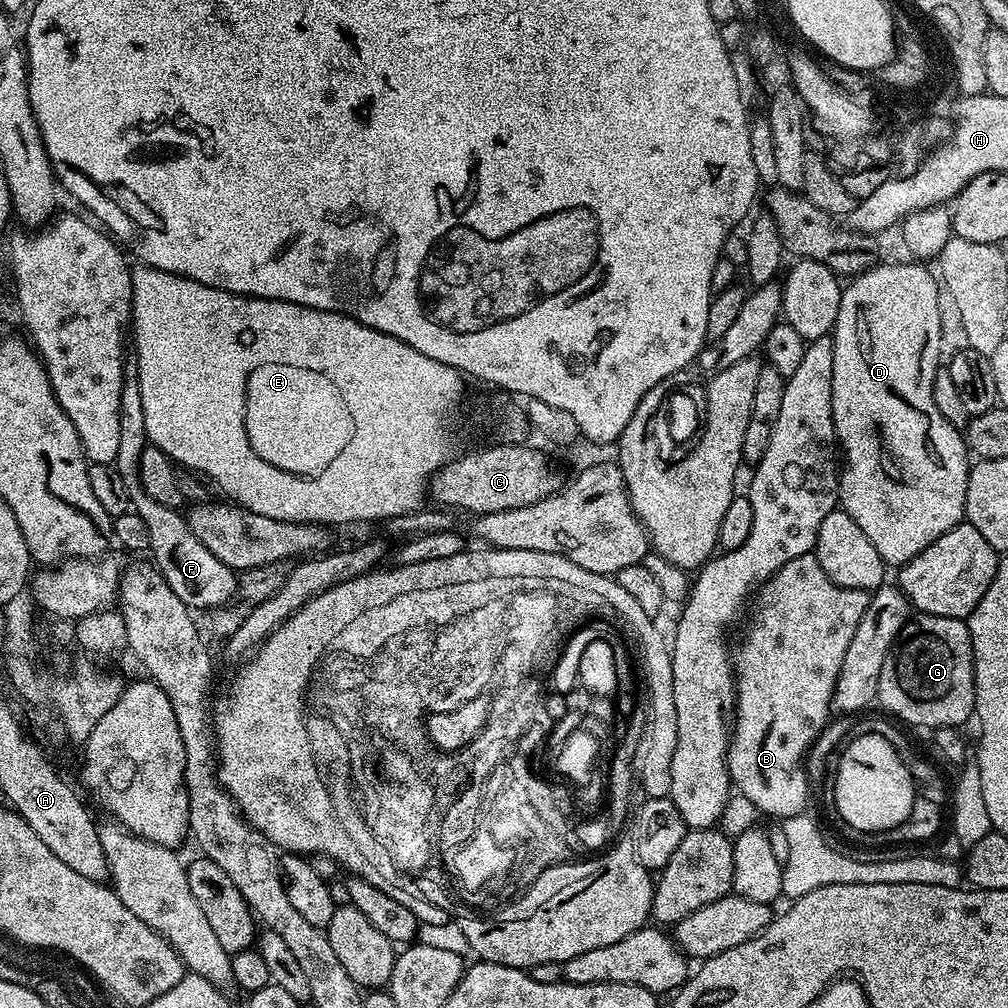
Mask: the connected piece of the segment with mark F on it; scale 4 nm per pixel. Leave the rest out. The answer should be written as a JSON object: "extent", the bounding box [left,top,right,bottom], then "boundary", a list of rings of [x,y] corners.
{"extent":[114,363,238,610],"boundary":[[[125,363],[120,403],[122,423],[114,467],[118,470],[118,474],[122,474],[122,482],[126,486],[131,507],[142,518],[142,522],[146,522],[147,551],[152,552],[151,563],[166,578],[166,586],[170,586],[170,590],[174,590],[174,594],[182,598],[182,602],[189,610],[197,610],[196,608],[211,610],[231,605],[238,592],[238,576],[234,569],[218,562],[218,558],[214,558],[214,554],[210,554],[210,550],[206,550],[206,546],[202,546],[202,542],[194,538],[183,511],[162,506],[162,502],[154,502],[154,498],[150,498],[150,494],[142,490],[138,462],[142,450],[150,444],[146,434],[146,414],[142,414],[144,394],[145,389],[142,387],[135,363]]]}

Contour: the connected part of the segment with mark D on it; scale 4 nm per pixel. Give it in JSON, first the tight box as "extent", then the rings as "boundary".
{"extent":[830,262,970,566],"boundary":[[[908,262],[912,264],[883,264],[877,263],[862,275],[849,279],[843,285],[838,306],[838,318],[836,326],[830,335],[834,346],[834,378],[832,379],[832,417],[834,418],[834,430],[836,431],[836,443],[842,453],[842,467],[839,469],[840,498],[839,507],[854,522],[858,522],[862,534],[870,538],[874,550],[884,560],[885,565],[899,566],[910,562],[930,542],[942,538],[956,524],[965,519],[964,507],[966,506],[967,480],[970,469],[970,453],[965,437],[961,429],[950,426],[942,414],[938,414],[938,406],[934,406],[934,394],[932,383],[936,377],[936,369],[941,367],[942,353],[940,335],[942,334],[942,322],[940,313],[942,309],[942,288],[937,277],[927,272],[925,265],[920,262]]]}

